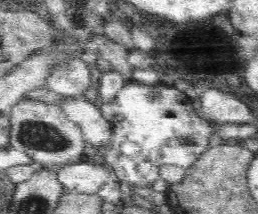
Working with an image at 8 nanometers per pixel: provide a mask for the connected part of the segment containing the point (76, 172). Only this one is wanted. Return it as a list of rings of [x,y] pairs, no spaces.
[[[84,159],[56,169],[59,183],[66,191],[95,194],[114,177],[112,172],[97,160]]]

